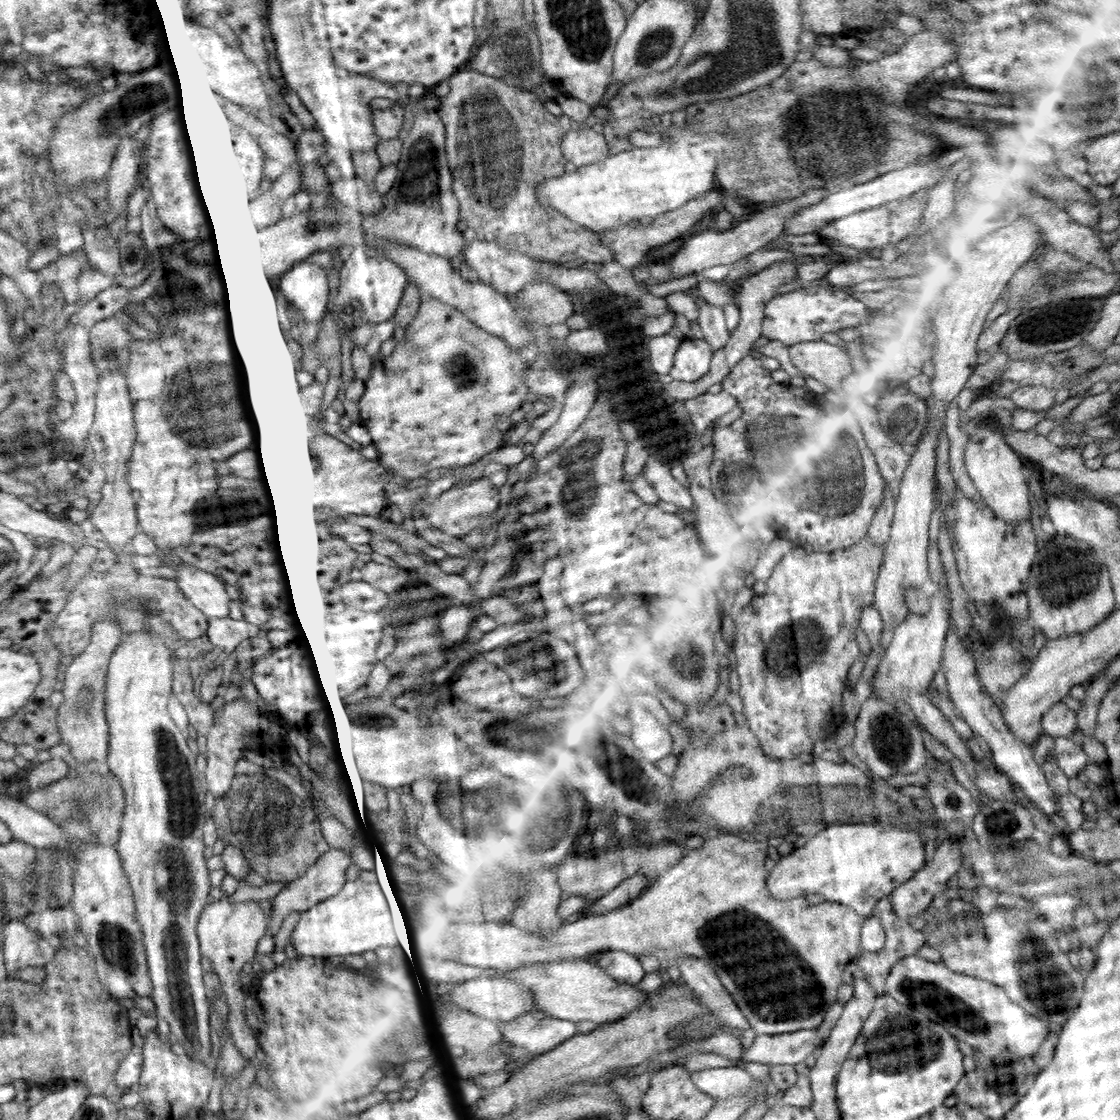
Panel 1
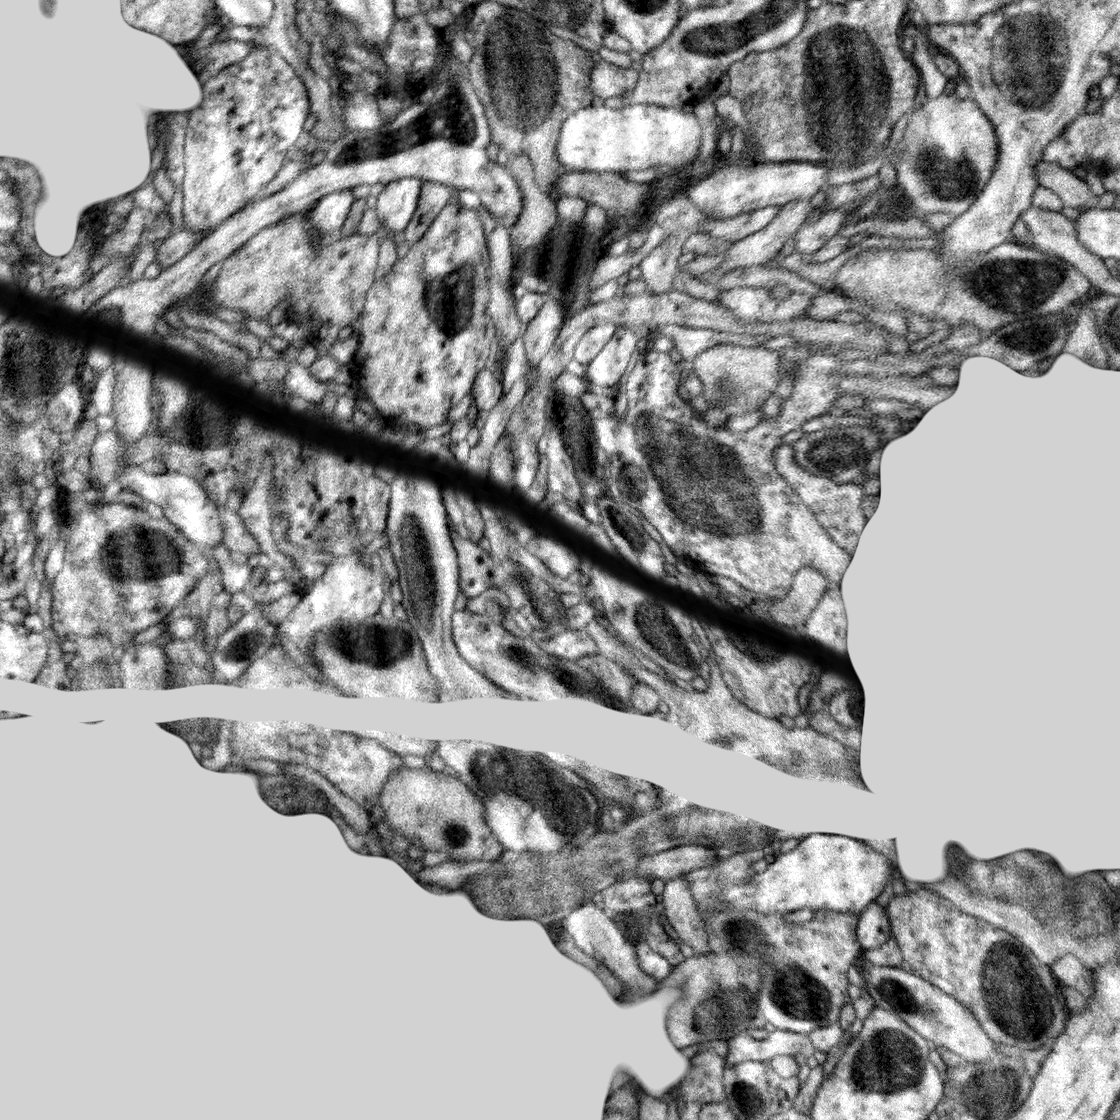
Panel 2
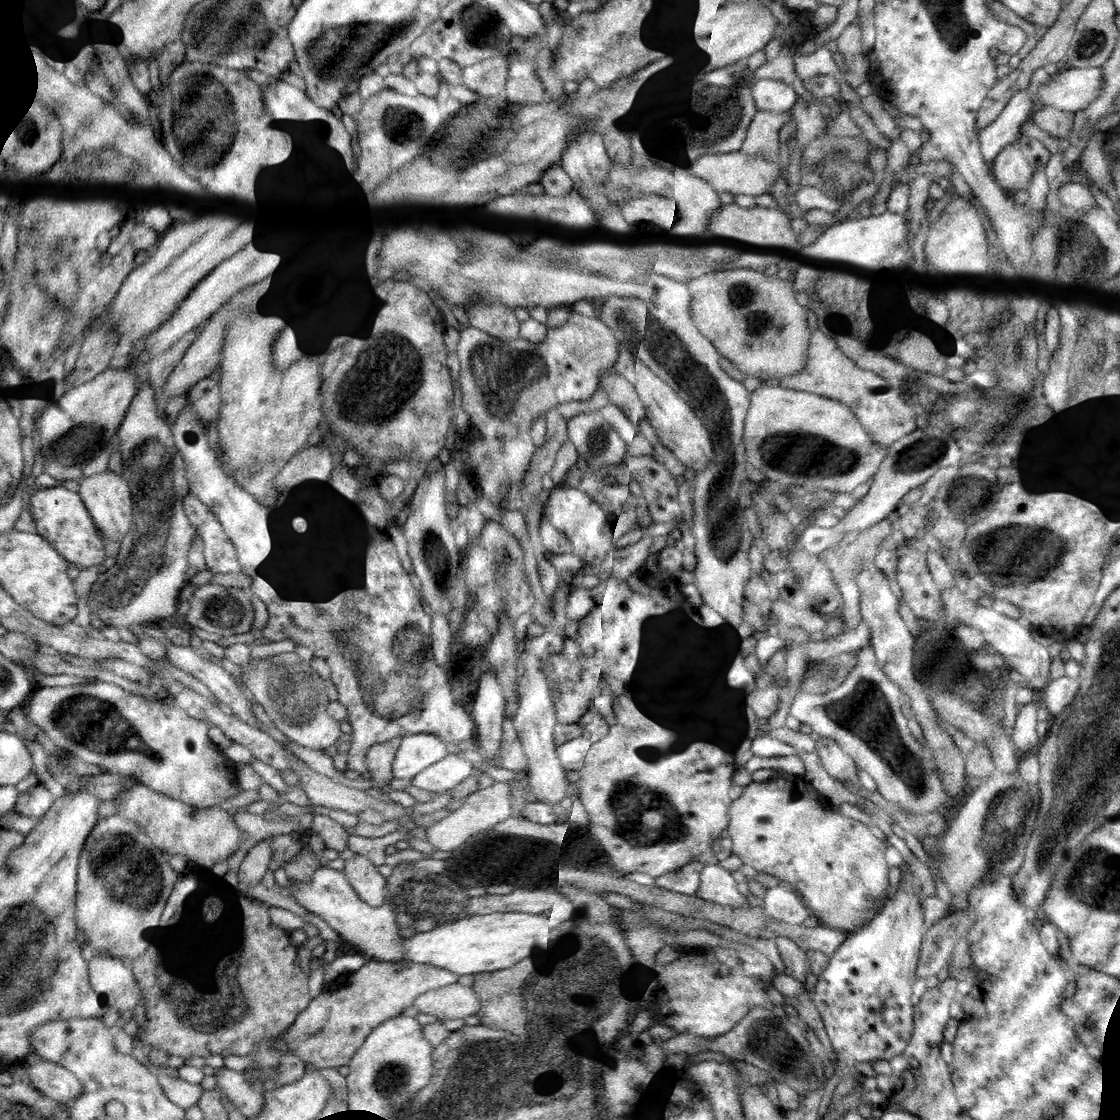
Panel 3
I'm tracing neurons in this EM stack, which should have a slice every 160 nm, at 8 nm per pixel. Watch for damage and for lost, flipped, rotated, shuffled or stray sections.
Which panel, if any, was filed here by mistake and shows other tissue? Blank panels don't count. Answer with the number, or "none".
none

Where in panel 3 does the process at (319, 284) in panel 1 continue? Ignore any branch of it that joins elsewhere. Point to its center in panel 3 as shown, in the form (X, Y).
(781, 903)

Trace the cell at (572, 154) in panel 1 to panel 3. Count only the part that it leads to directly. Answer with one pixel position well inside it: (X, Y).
(454, 1001)

